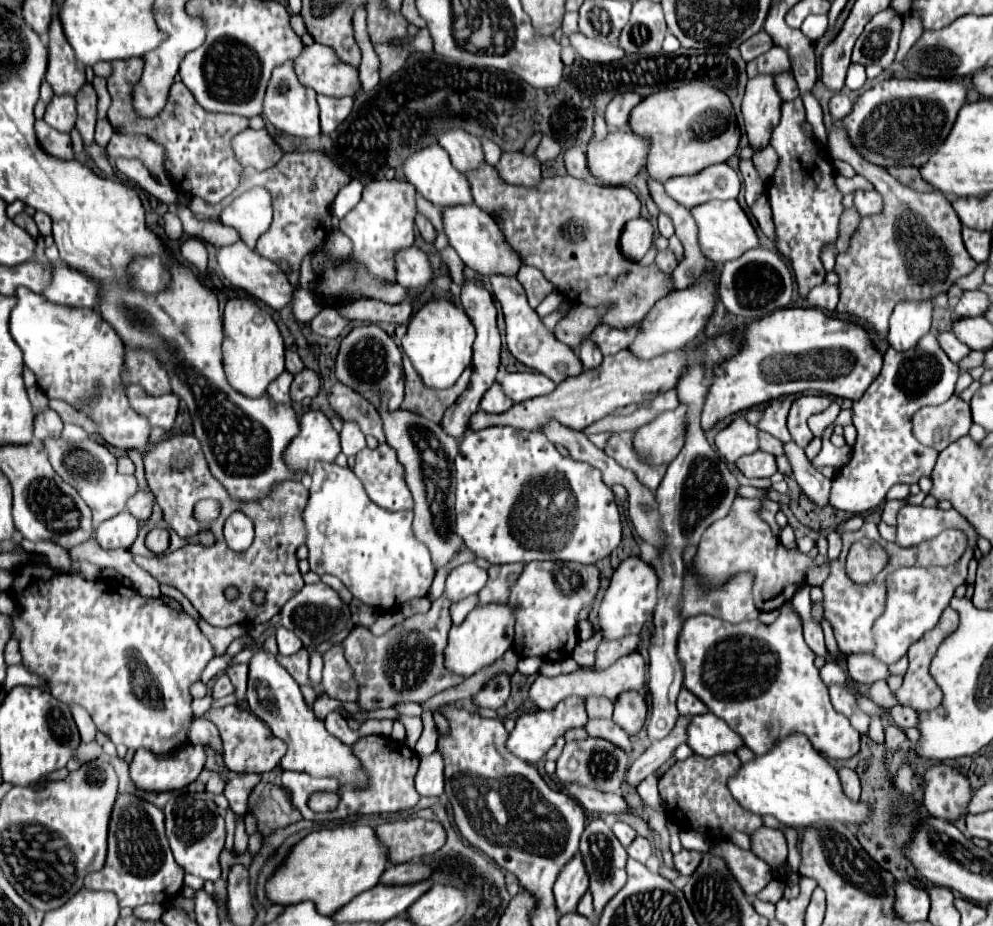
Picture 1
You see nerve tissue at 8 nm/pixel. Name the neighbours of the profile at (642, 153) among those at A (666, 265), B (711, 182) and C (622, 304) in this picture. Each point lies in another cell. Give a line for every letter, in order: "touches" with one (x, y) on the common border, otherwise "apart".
A: apart
B: apart
C: touches (610, 184)

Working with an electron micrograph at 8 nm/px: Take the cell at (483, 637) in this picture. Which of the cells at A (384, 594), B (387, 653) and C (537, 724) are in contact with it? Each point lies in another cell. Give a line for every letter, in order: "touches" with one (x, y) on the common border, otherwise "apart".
A: apart
B: touches (443, 658)
C: apart

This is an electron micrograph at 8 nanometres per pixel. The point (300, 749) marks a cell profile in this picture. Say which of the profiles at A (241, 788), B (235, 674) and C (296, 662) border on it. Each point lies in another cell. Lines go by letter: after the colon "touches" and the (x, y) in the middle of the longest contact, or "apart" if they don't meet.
A: apart
B: touches (246, 685)
C: touches (288, 672)

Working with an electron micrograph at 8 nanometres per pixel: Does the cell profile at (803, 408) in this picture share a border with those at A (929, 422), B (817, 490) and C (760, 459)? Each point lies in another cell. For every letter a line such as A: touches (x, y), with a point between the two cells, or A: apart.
A: apart
B: touches (797, 444)
C: apart

